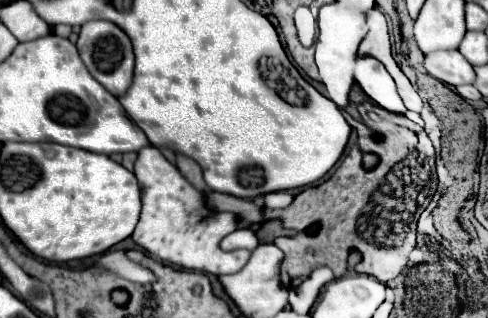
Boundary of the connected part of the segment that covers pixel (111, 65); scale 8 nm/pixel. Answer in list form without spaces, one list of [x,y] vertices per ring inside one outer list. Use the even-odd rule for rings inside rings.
[[[88,21],[80,29],[76,45],[80,51],[80,59],[84,61],[90,75],[100,85],[104,85],[112,95],[122,95],[130,87],[134,73],[134,53],[128,35],[118,25],[110,21]]]

